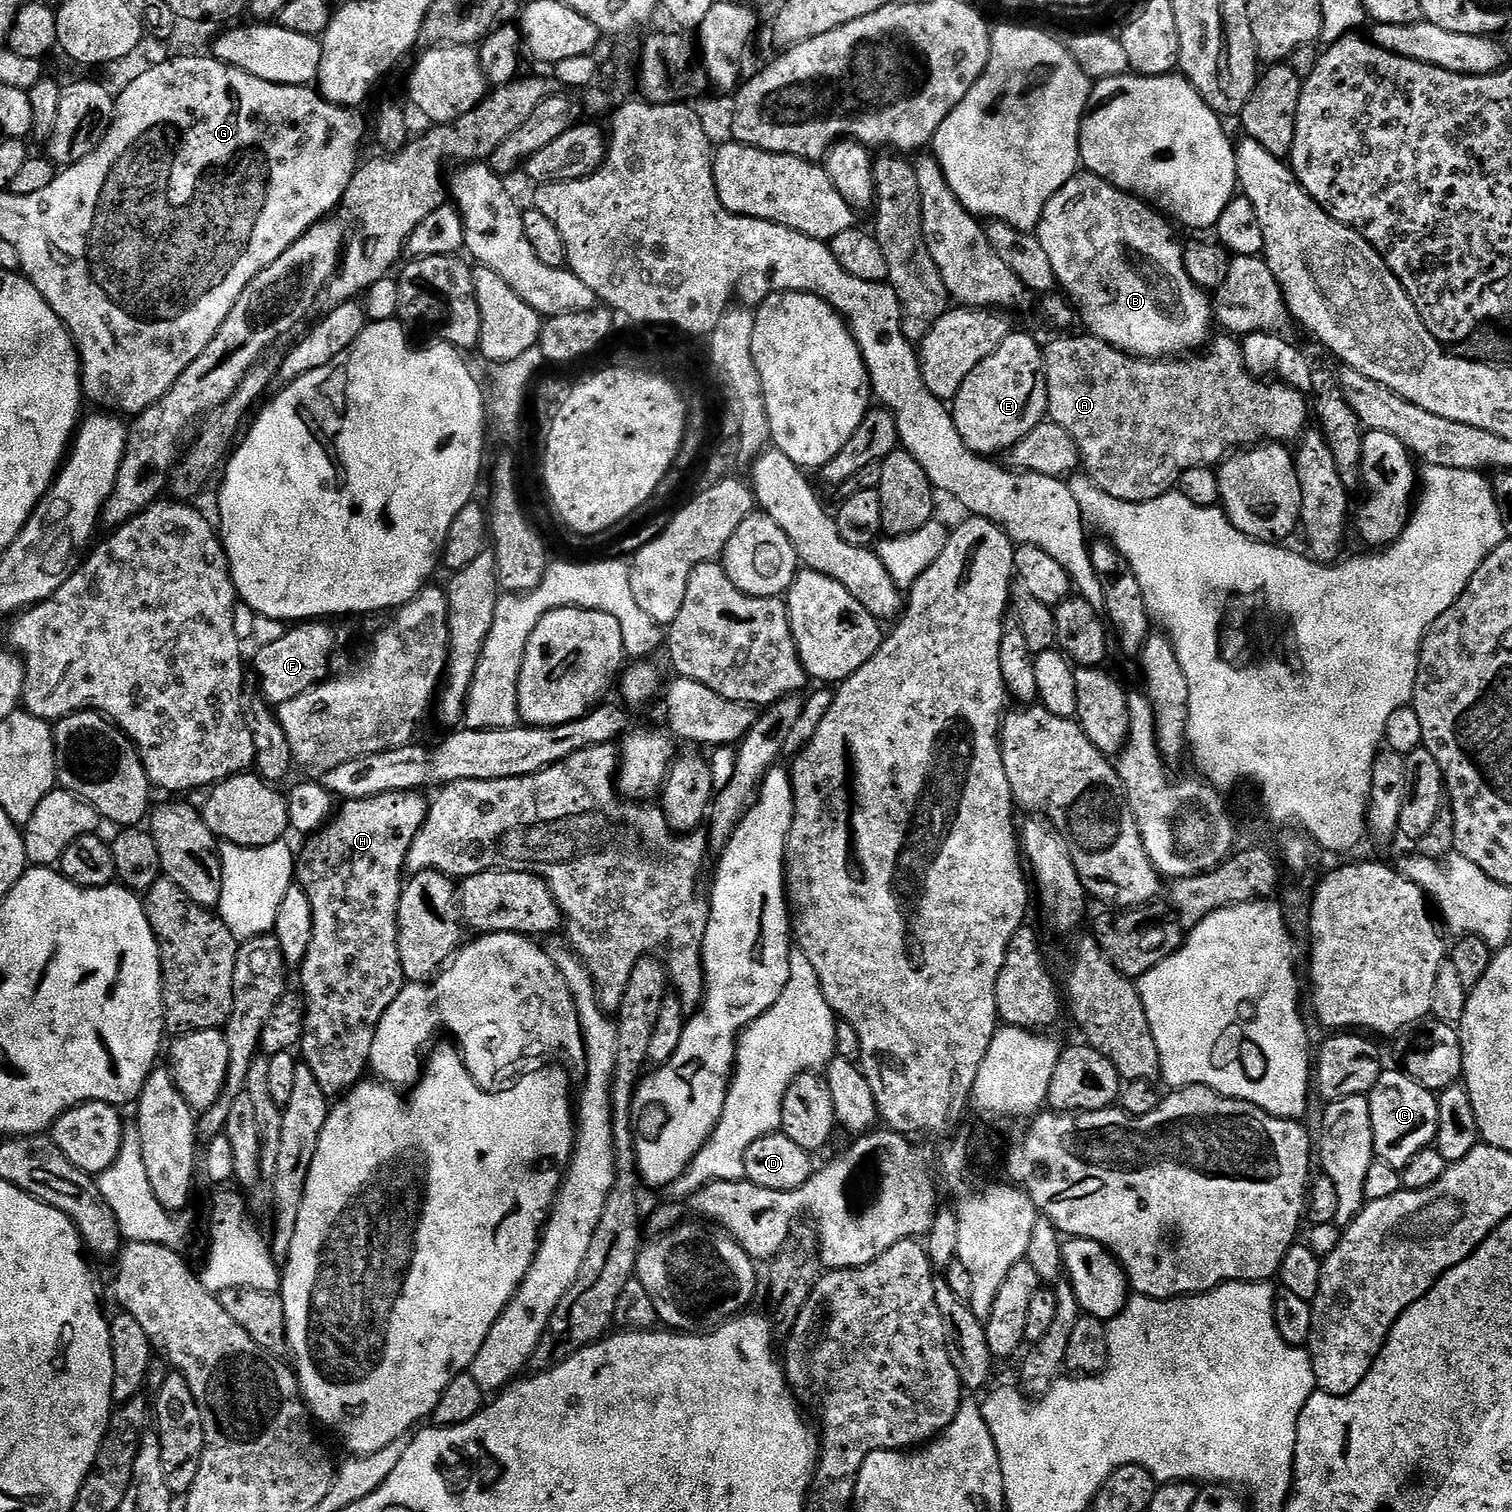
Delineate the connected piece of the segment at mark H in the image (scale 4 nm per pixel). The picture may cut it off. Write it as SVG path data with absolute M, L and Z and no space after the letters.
M417 790L345 800L320 831L305 839L304 849L299 849L294 860L295 883L306 890L314 906L314 938L310 938L310 950L298 965L304 998L304 1033L298 1052L303 1067L314 1074L322 1094L330 1098L343 1097L365 1079L378 1022L406 983L398 954L398 906L406 883L410 846L428 817L430 800L424 795Z

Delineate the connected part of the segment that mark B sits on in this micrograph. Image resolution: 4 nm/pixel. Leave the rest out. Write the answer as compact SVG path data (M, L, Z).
M1080 170L1050 198L1034 233L1050 257L1050 266L1054 266L1057 285L1074 305L1079 323L1084 323L1088 327L1085 329L1102 342L1139 360L1180 358L1195 353L1203 349L1213 335L1213 301L1209 293L1186 274L1184 244L1176 241L1176 232L1171 226L1169 217L1152 205L1115 188L1093 172Z

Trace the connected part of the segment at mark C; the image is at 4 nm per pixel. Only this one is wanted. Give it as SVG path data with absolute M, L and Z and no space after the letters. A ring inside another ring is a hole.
M1385 1070L1368 1096L1373 1119L1375 1155L1395 1168L1404 1168L1418 1150L1433 1147L1438 1130L1437 1093L1418 1086L1404 1071Z

